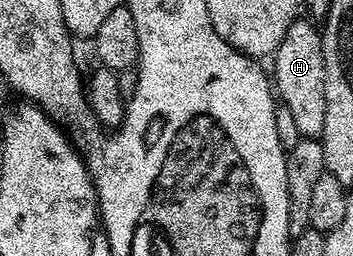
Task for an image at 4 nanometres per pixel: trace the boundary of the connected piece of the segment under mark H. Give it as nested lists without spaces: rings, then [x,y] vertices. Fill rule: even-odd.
[[[298,18],[294,20],[291,30],[287,30],[283,42],[279,42],[277,51],[271,57],[271,80],[275,85],[276,95],[284,108],[291,110],[295,127],[303,138],[321,137],[323,118],[327,118],[325,59],[321,34],[322,29],[312,19]]]

